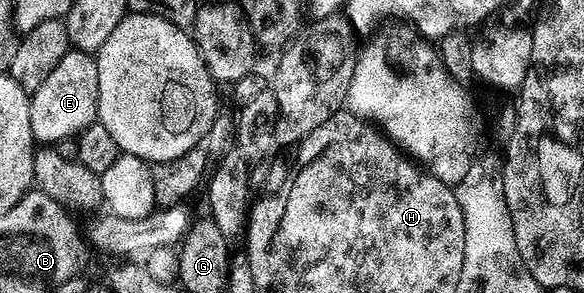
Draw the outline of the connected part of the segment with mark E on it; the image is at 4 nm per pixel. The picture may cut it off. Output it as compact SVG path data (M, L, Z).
M70 50L65 53L63 60L55 64L55 69L39 84L37 90L32 91L29 100L29 111L31 112L31 132L34 143L37 144L61 144L64 138L76 139L82 130L86 130L92 122L97 121L97 101L99 100L99 68L93 54L82 50Z

